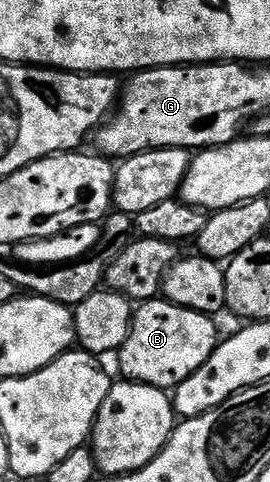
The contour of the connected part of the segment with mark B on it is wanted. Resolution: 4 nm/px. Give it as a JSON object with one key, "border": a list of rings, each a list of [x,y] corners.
{"border":[[[156,296],[149,302],[134,307],[131,316],[131,331],[123,347],[117,351],[119,370],[128,382],[140,382],[146,386],[156,386],[158,390],[174,391],[209,356],[213,356],[215,347],[221,341],[221,333],[215,327],[216,319],[210,314],[193,312],[181,308]]]}

